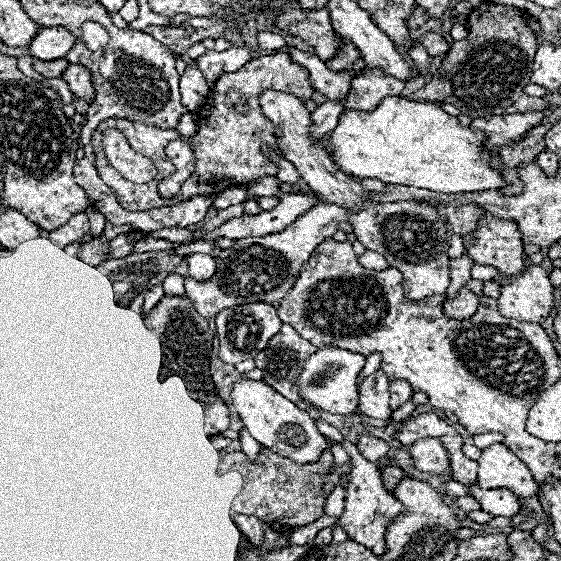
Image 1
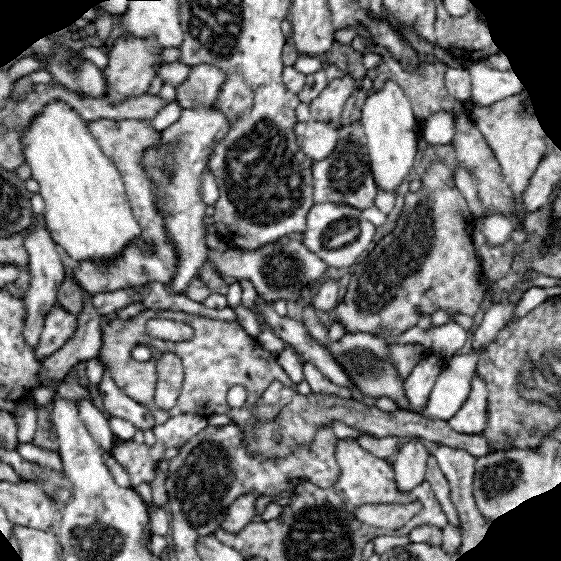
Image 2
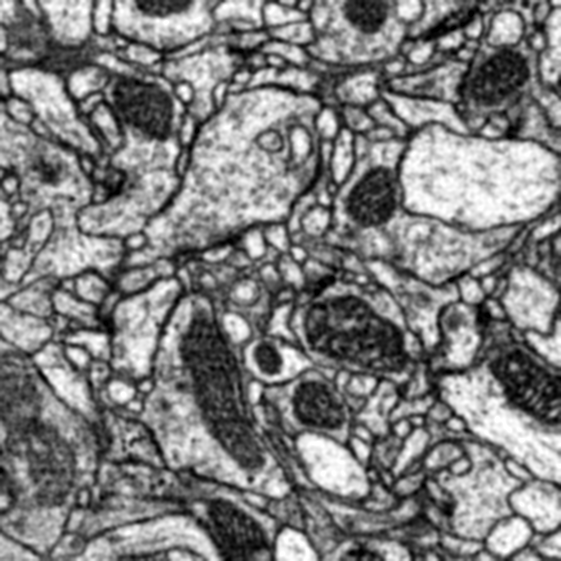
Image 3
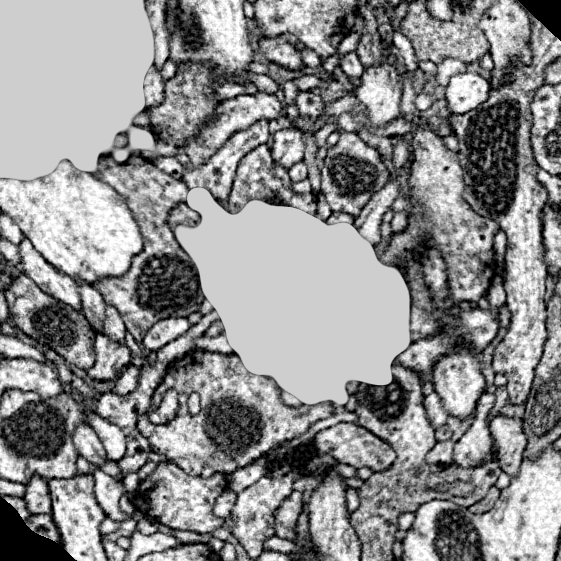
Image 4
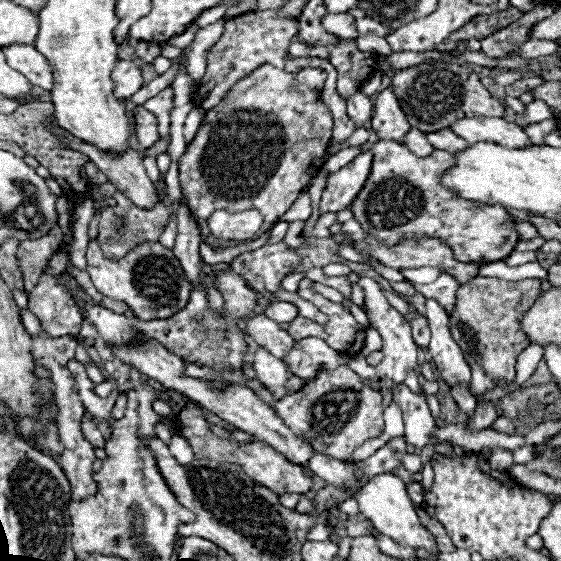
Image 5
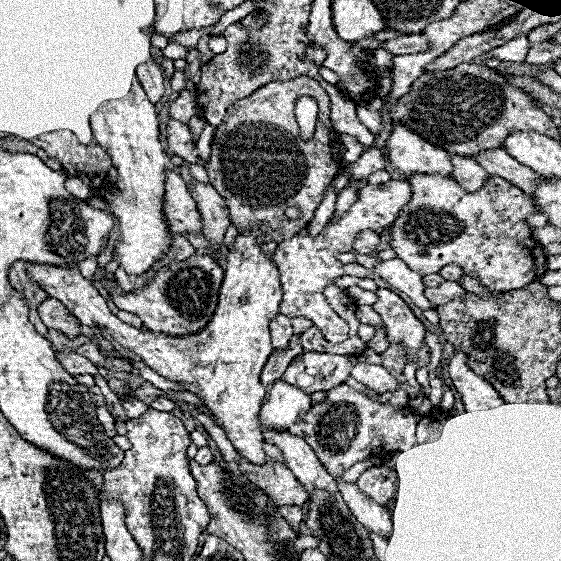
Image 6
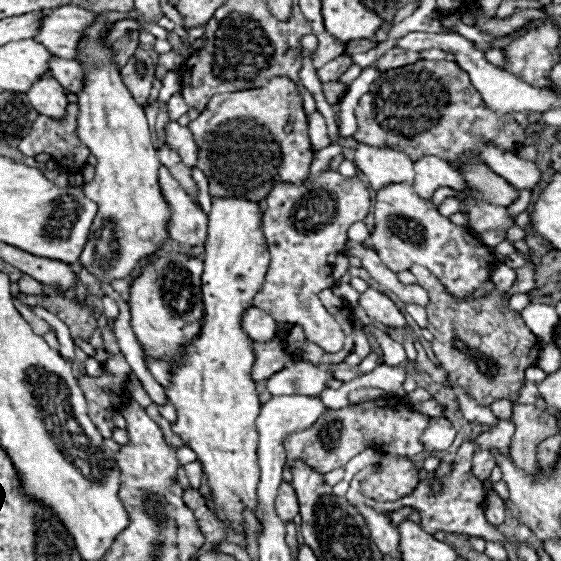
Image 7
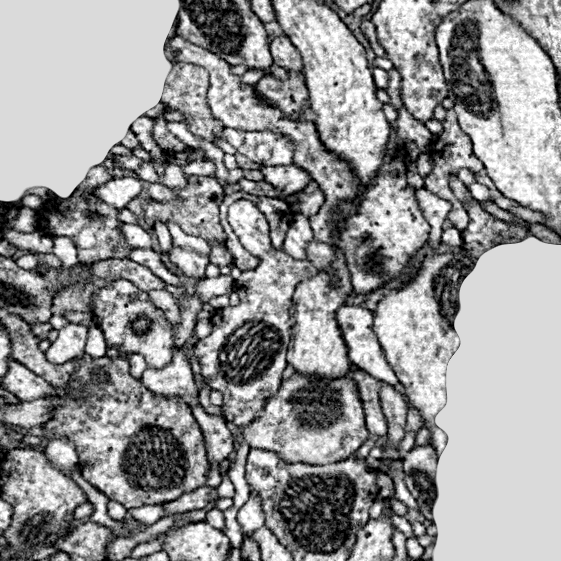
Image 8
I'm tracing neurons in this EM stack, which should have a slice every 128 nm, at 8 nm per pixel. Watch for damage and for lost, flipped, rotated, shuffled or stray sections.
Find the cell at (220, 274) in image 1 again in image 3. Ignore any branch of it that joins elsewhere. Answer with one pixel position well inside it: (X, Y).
(271, 276)

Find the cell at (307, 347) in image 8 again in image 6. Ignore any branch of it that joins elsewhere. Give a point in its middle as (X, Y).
(222, 363)

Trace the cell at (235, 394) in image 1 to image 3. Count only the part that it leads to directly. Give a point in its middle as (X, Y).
(333, 468)

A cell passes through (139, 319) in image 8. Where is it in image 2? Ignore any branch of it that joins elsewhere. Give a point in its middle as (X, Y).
(151, 257)

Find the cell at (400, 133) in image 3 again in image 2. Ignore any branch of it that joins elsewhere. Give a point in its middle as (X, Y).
(69, 295)

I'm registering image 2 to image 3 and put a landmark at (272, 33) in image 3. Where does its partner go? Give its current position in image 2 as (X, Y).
(75, 422)

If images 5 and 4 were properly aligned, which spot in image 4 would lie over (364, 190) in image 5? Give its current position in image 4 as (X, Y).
(178, 307)

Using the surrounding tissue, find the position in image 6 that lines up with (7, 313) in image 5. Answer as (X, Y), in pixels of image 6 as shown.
(21, 322)

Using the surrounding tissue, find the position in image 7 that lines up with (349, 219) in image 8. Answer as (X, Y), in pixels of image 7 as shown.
(213, 348)

